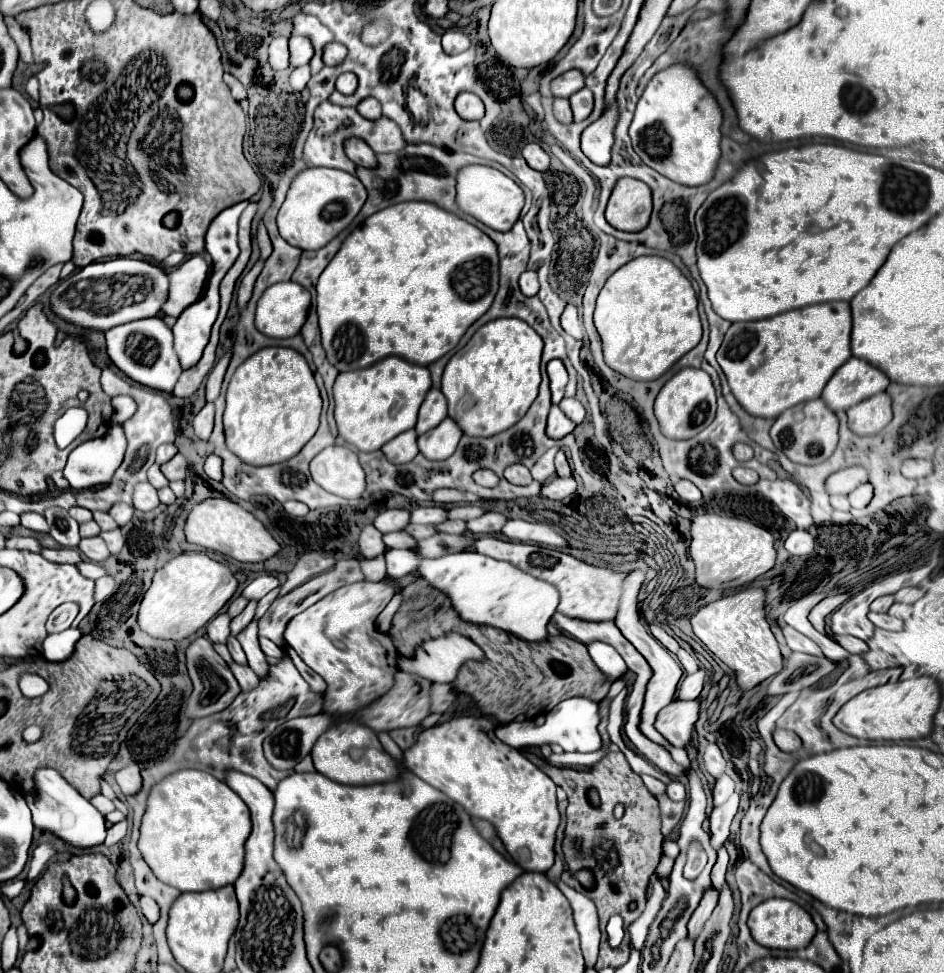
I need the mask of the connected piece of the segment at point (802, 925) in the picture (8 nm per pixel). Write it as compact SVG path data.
M769 899L757 905L757 909L749 913L749 929L753 933L753 939L769 949L803 949L811 943L817 931L811 915L789 899Z

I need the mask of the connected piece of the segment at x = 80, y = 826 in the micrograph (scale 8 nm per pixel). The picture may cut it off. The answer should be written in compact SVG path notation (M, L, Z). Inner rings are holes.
M39 769L35 773L35 789L31 795L27 795L27 805L33 815L33 825L39 831L53 833L77 849L89 849L105 841L103 815L87 799L83 799L55 769Z

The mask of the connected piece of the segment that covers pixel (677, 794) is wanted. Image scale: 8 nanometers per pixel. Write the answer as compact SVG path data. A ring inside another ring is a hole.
M671 781L667 785L667 795L673 799L673 801L685 801L685 787L681 781Z

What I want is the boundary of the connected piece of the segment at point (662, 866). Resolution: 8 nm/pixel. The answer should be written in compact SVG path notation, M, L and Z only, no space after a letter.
M663 855L661 861L659 861L659 865L657 865L657 869L655 869L655 875L657 875L659 879L669 879L671 869L673 869L673 859L669 859L669 857Z

